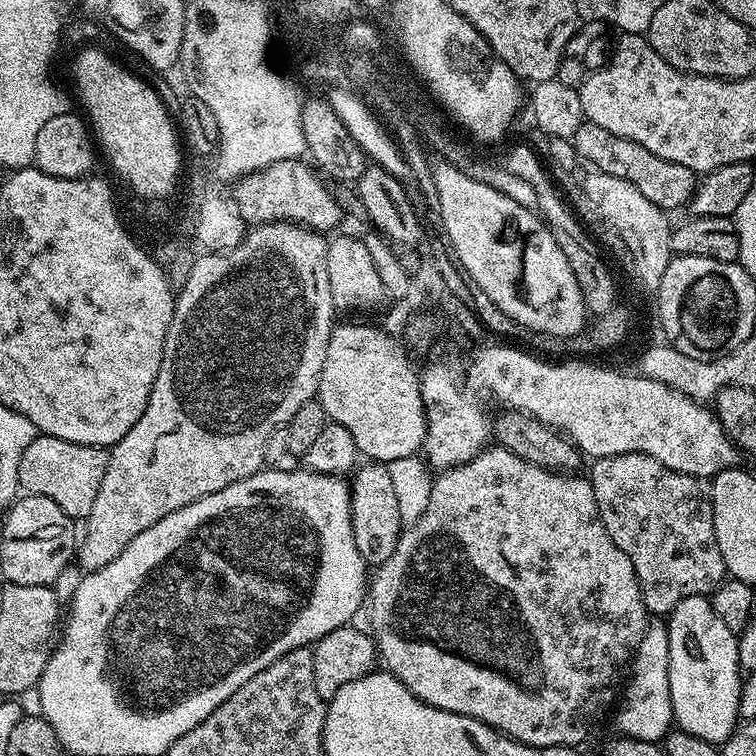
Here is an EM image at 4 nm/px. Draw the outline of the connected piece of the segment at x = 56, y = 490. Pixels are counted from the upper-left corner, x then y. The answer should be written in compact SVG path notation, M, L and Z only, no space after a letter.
M37 434L34 442L26 446L26 454L22 454L22 462L18 466L21 489L33 496L45 496L58 502L67 516L87 518L94 506L94 498L98 498L98 486L102 486L102 478L106 474L108 453L107 448Z

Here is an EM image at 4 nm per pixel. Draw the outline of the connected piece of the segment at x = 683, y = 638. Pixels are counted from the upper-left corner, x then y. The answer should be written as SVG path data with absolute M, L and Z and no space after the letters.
M708 596L682 598L682 602L678 602L678 606L674 606L674 610L668 613L666 623L668 626L668 637L670 638L670 702L672 703L672 719L675 727L686 734L694 734L694 738L702 738L706 742L717 746L723 745L724 741L730 739L732 731L735 730L740 720L742 669L740 667L740 642L737 633L732 632L730 626L726 626L726 622L722 622L722 618L718 618L718 614L714 614L714 606Z

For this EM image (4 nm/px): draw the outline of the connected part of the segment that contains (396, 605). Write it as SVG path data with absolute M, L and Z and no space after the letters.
M489 446L470 462L443 469L437 476L440 477L436 481L433 479L427 489L427 500L421 516L401 531L394 554L390 554L390 558L386 558L386 562L375 569L376 577L373 580L371 577L366 592L370 635L376 641L376 651L382 664L384 660L383 667L397 676L410 694L431 708L466 714L495 728L511 740L529 744L531 748L580 746L587 738L588 731L599 722L600 715L608 707L613 707L622 684L622 673L636 655L638 642L642 642L642 634L650 623L650 613L644 606L634 566L630 566L630 558L626 558L626 554L614 546L614 538L606 534L606 526L602 526L596 514L591 479L584 477L583 480L580 474L539 468L499 446Z

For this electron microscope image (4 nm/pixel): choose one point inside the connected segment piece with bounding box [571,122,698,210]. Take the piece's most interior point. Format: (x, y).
(669, 185)

